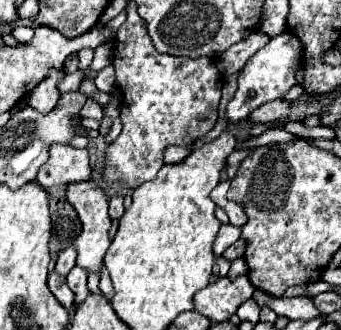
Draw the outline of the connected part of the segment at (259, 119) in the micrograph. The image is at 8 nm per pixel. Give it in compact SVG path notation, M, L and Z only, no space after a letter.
M273 100L273 102L267 102L259 108L255 108L255 112L251 112L251 116L247 116L247 120L257 122L257 124L269 124L269 122L287 118L287 114L289 114L289 104L283 100Z

